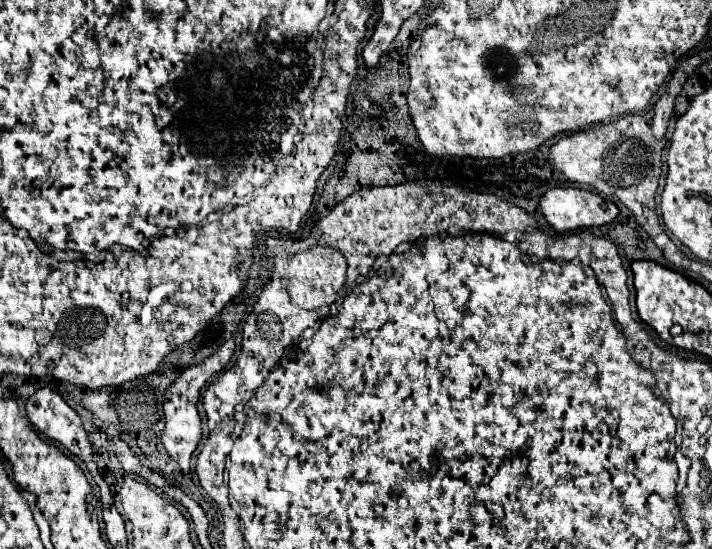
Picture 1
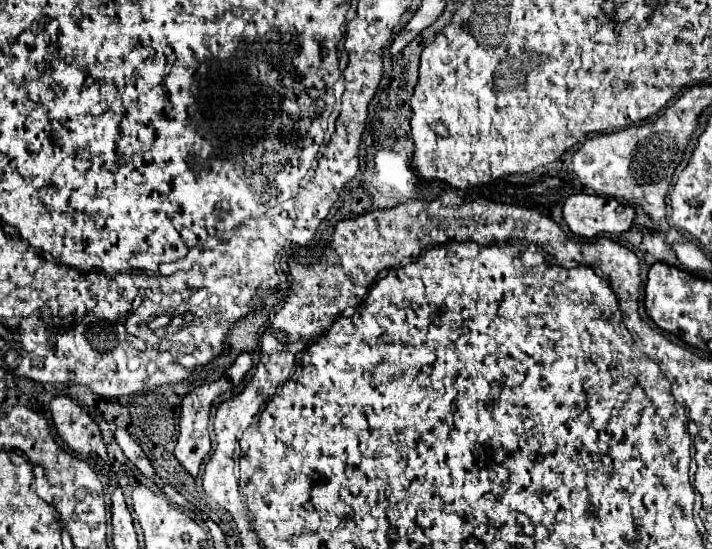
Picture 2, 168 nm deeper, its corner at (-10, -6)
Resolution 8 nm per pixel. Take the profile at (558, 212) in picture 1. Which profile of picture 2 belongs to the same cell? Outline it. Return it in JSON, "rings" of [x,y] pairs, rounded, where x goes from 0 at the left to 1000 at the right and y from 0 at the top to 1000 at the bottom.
{"rings":[[[810,352],[791,373],[791,395],[808,428],[830,435],[841,424],[883,421],[892,399],[892,381],[858,359]]]}

